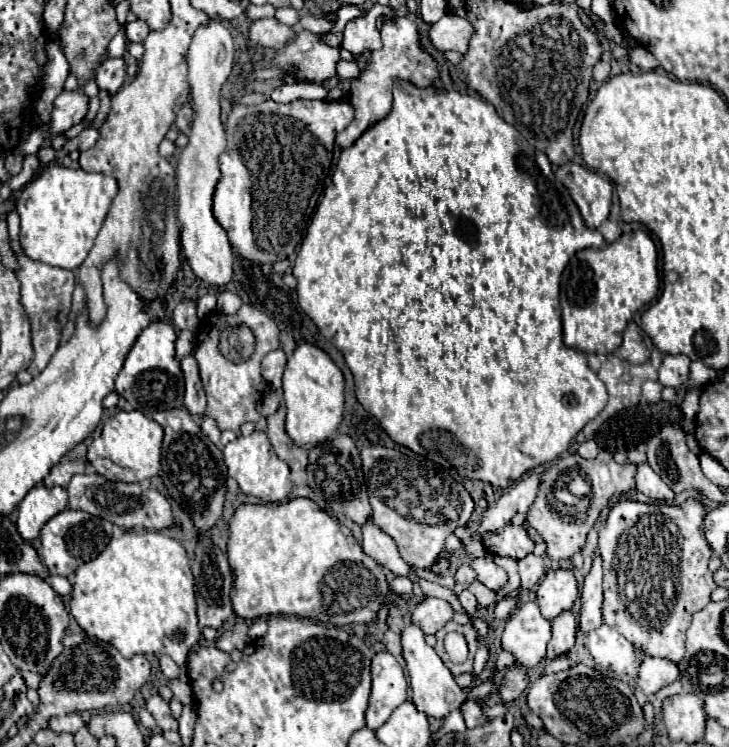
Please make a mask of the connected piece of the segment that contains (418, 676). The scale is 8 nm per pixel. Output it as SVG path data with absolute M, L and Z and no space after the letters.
M407 625L401 633L401 645L403 645L403 657L407 661L407 669L409 669L409 677L411 677L413 703L415 703L417 711L421 711L421 713L425 713L427 717L433 717L433 719L445 719L451 711L459 709L469 699L469 693L477 685L471 685L469 689L461 689L455 683L451 671L443 665L443 661L435 653L435 649L425 643L423 631L419 627Z

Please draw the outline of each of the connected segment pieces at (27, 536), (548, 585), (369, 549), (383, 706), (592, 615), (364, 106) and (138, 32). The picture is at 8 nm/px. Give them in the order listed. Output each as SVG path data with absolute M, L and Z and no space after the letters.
M33 487L25 499L19 503L17 531L25 541L33 541L39 537L41 527L57 515L57 511L67 509L67 489L63 487Z
M559 567L559 569L547 571L545 579L537 589L537 603L539 603L541 615L553 621L559 613L573 607L577 595L579 595L579 587L571 569Z
M371 517L361 525L363 531L363 539L361 539L361 547L363 551L373 557L377 563L381 563L383 567L391 569L395 575L409 575L411 567L401 559L397 545L393 543L393 539L389 539L389 535L385 535L373 521Z
M379 651L371 663L373 691L367 709L367 727L379 729L391 713L407 699L407 681L403 667L387 651Z
M595 553L591 571L585 577L585 585L583 585L583 591L581 591L579 627L581 627L583 633L589 633L603 623L603 619L601 619L601 603L603 603L601 583L603 583L603 563L601 563L601 555Z
M407 17L389 19L381 27L381 39L383 39L383 47L379 51L371 53L371 57L367 61L367 69L351 83L349 103L355 107L355 119L353 119L353 123L349 123L349 127L345 131L337 133L337 147L341 147L341 149L351 147L369 127L373 127L377 121L381 121L391 111L391 87L393 87L395 79L407 79L409 83L423 89L423 87L429 87L439 77L437 63L433 61L431 55L427 55L419 47L417 29L415 29L413 21L409 21Z
M137 19L137 21L125 25L125 33L127 33L127 39L129 39L129 41L139 41L139 43L141 43L141 41L147 37L149 31L151 31L151 29L149 29L149 25L147 25L143 19Z

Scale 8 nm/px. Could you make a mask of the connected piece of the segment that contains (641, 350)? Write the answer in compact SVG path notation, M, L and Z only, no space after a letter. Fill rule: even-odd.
M630 323L623 332L619 355L629 363L645 363L649 359L649 349L639 332L639 327L634 323Z

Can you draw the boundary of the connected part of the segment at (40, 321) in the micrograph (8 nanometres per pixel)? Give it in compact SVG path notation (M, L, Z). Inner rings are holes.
M15 255L19 269L15 271L19 283L21 283L21 305L25 309L25 315L31 321L31 343L33 343L33 359L27 367L27 371L35 377L39 375L45 365L49 363L51 355L55 353L59 341L61 341L61 329L69 321L71 313L71 295L73 295L73 273L67 269L51 267L45 263L37 263L25 255Z

